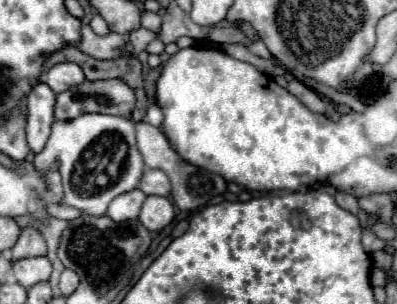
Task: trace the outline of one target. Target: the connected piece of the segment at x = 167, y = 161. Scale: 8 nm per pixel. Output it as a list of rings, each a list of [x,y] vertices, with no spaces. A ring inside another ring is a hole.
[[[139,122],[135,126],[137,126],[137,148],[139,148],[141,156],[143,156],[145,166],[147,168],[159,168],[169,176],[169,180],[171,180],[171,196],[173,196],[175,204],[179,206],[179,210],[189,210],[189,212],[197,210],[197,208],[205,206],[213,196],[223,194],[227,190],[227,182],[219,174],[215,176],[215,174],[211,174],[207,170],[201,170],[195,164],[189,164],[189,162],[181,160],[181,156],[169,146],[165,134],[159,128],[155,128],[155,126],[147,124],[147,122]]]

